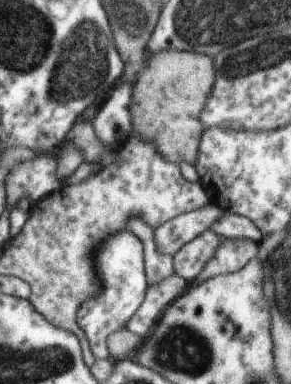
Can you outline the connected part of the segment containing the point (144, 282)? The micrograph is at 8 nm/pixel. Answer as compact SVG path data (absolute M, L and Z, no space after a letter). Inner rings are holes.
M123 229L117 235L111 235L99 253L95 253L95 269L99 273L99 281L103 291L97 297L91 297L83 303L79 309L79 325L86 330L90 338L91 348L96 359L111 360L109 337L117 333L118 329L125 329L131 315L141 307L146 299L149 280L146 278L145 250L142 248L142 241Z

